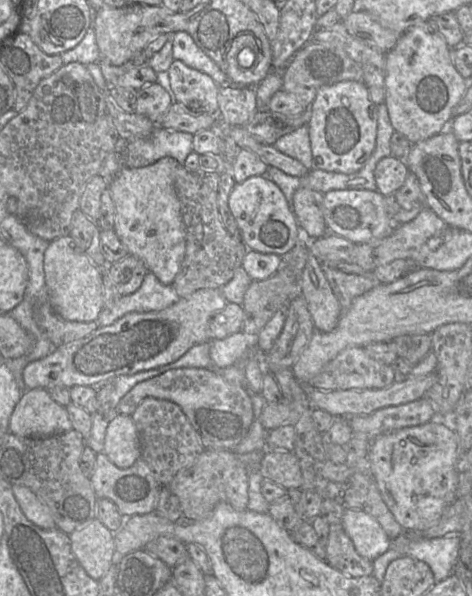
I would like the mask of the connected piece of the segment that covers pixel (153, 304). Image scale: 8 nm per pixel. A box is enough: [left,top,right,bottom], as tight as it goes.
[95,271,180,327]

